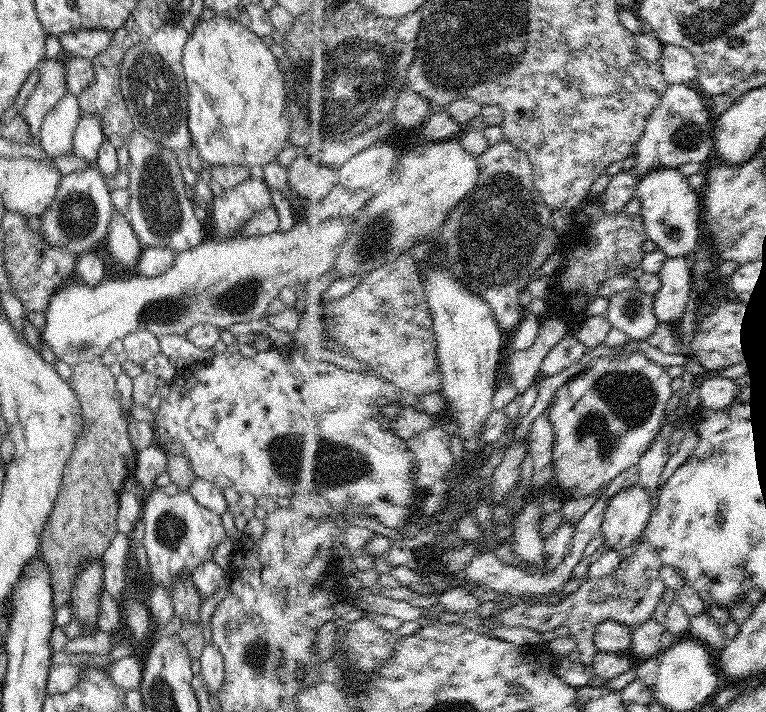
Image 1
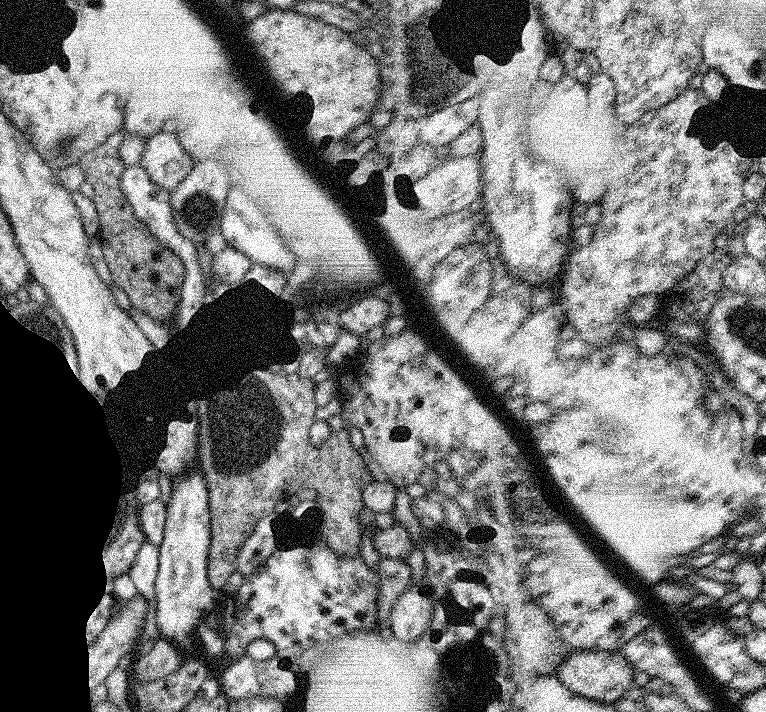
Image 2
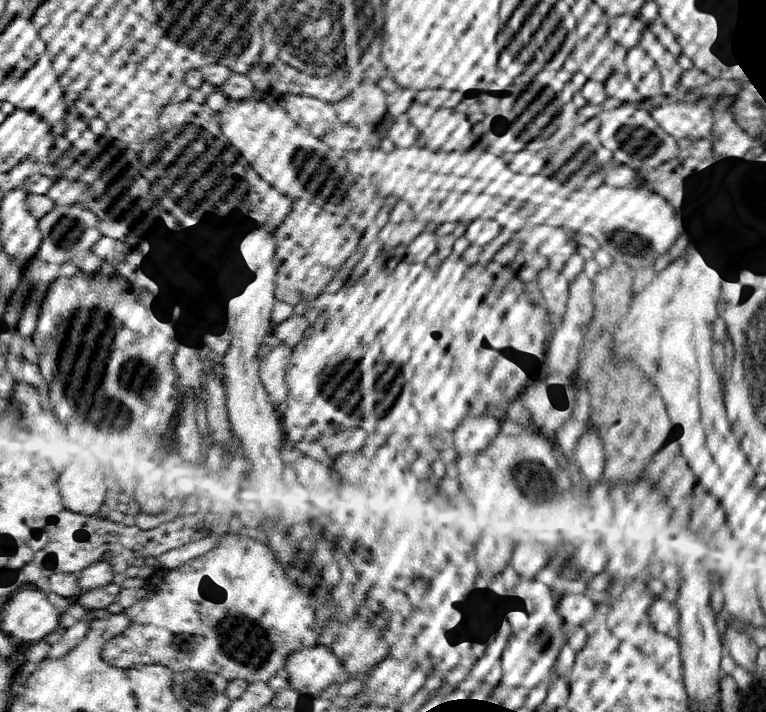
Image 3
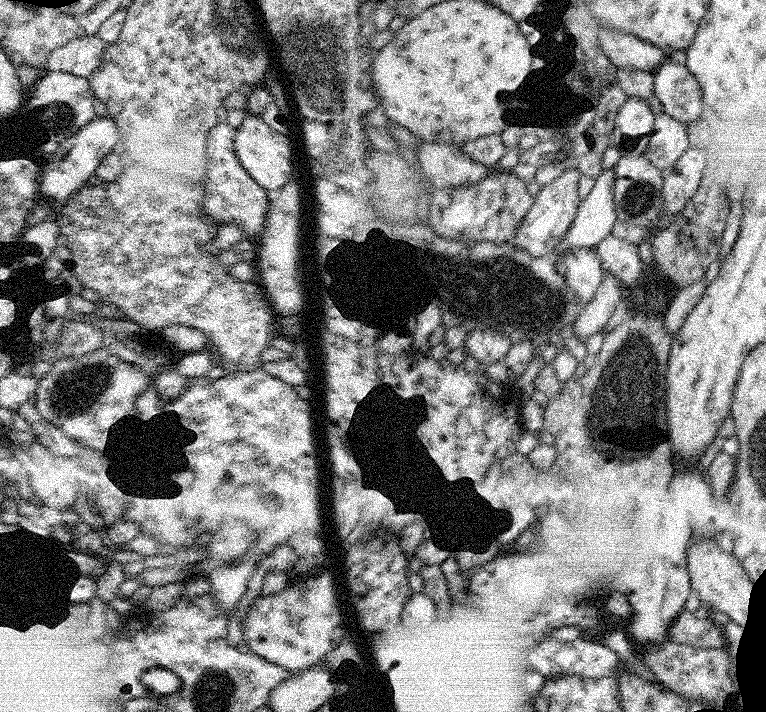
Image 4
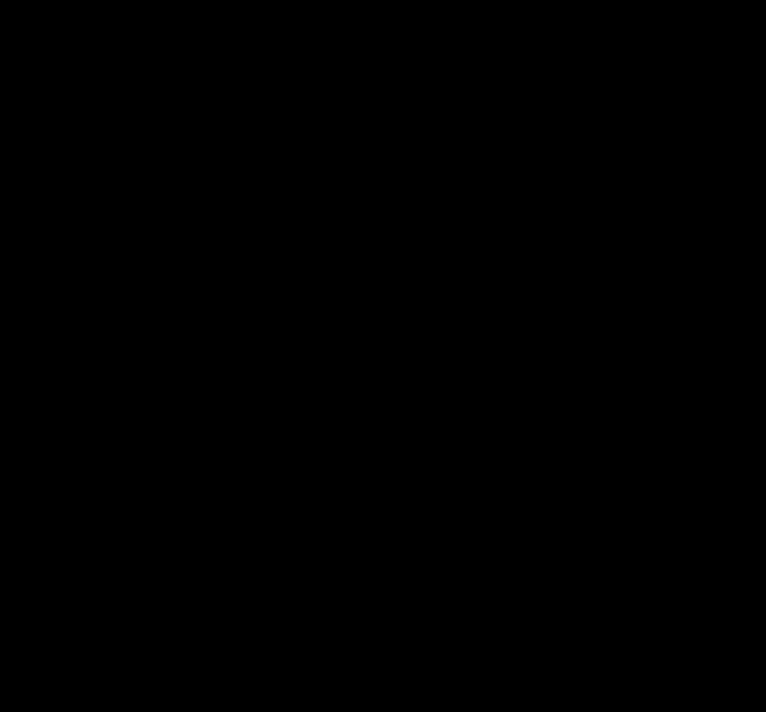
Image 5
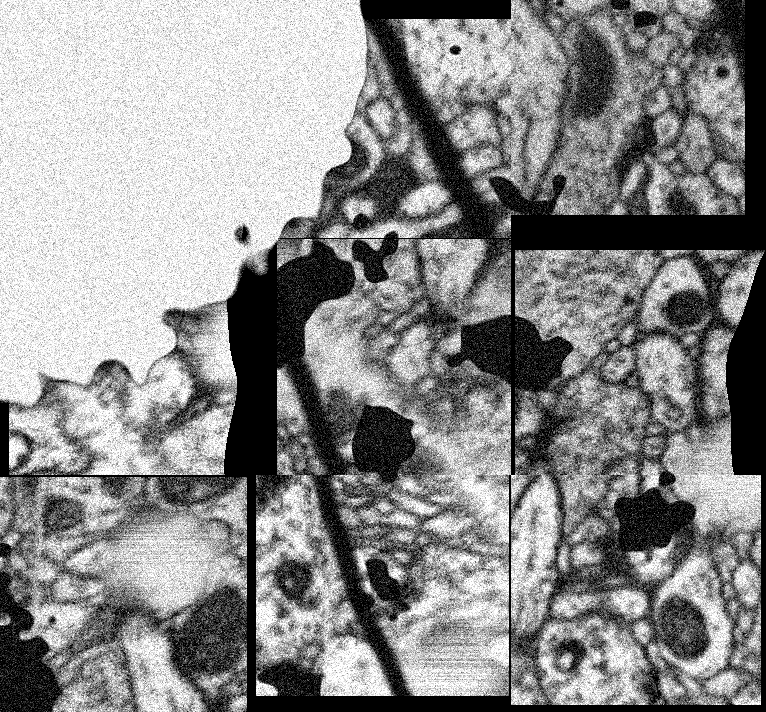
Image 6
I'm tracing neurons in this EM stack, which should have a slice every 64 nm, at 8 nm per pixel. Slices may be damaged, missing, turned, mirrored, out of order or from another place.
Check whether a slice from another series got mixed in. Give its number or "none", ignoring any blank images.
none

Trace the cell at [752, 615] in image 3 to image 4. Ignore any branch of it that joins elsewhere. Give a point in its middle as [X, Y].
[688, 630]

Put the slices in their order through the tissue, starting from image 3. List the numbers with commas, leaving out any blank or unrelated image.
3, 1, 6, 4, 2

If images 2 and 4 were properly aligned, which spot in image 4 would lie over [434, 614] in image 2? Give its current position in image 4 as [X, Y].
[399, 606]

